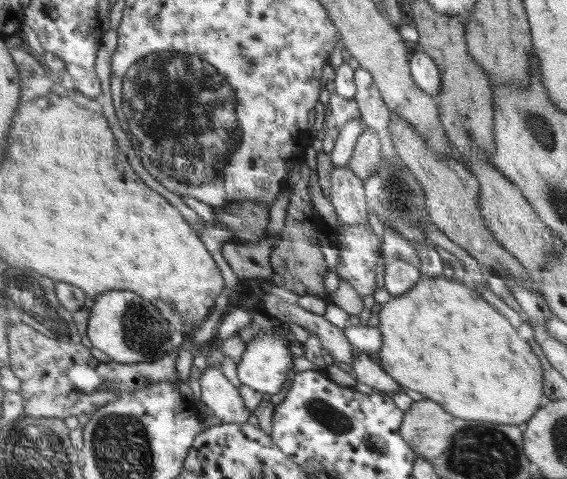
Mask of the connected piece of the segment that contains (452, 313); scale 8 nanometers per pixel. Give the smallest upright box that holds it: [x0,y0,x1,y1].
[374,276,542,428]

